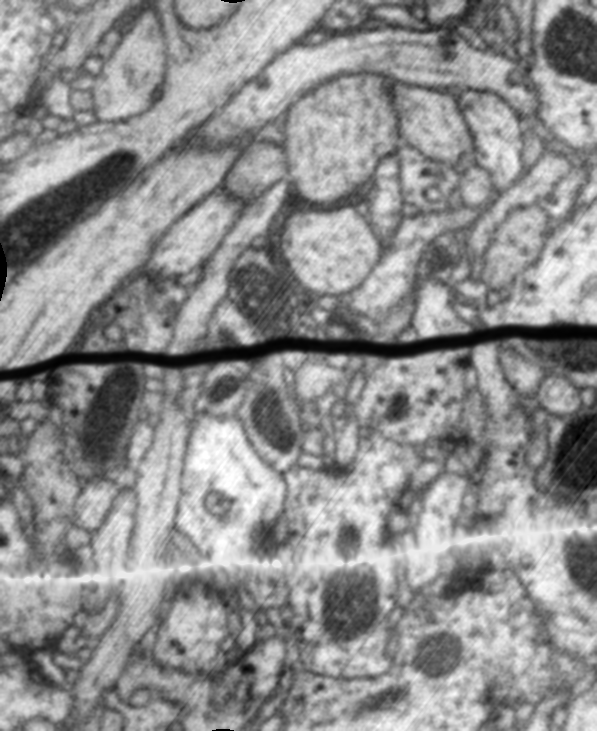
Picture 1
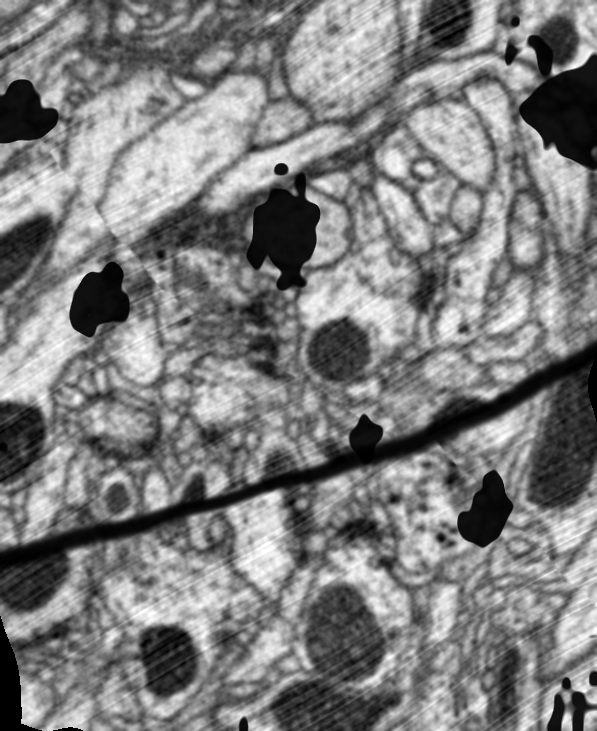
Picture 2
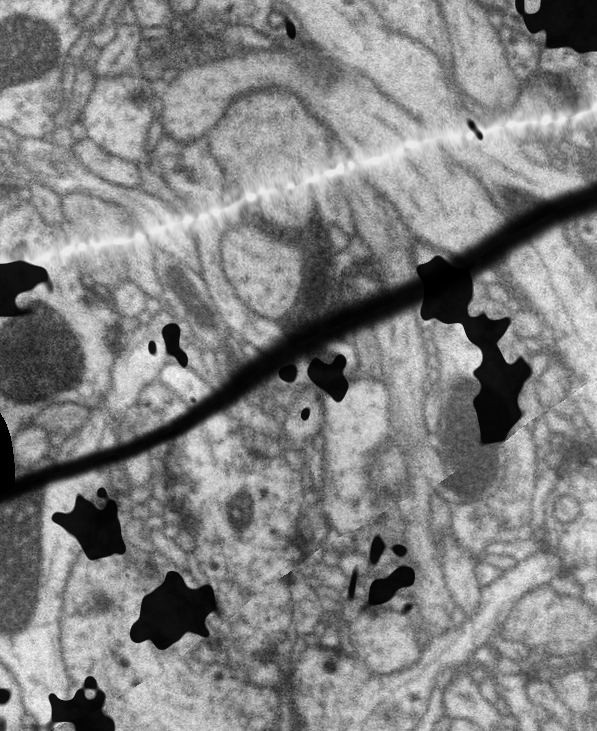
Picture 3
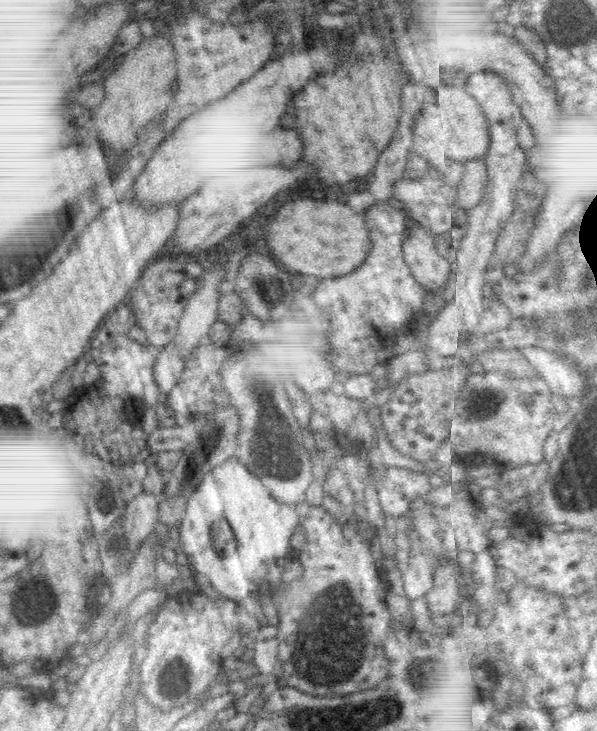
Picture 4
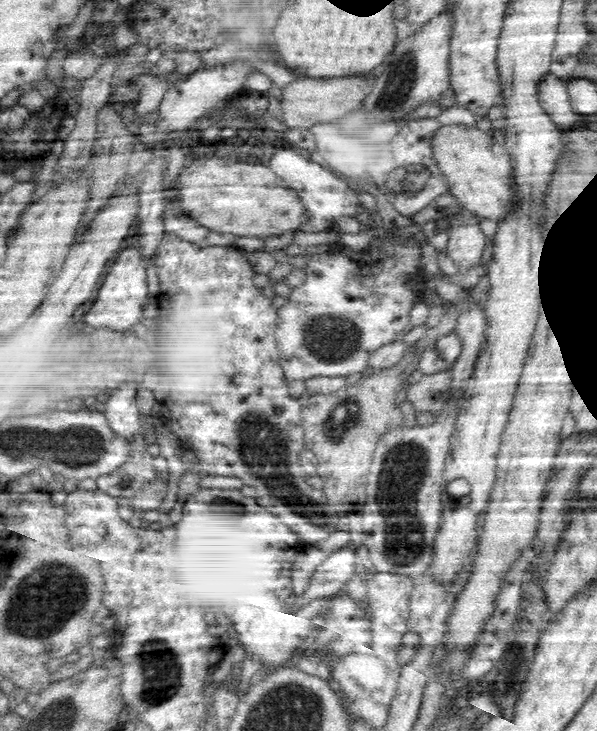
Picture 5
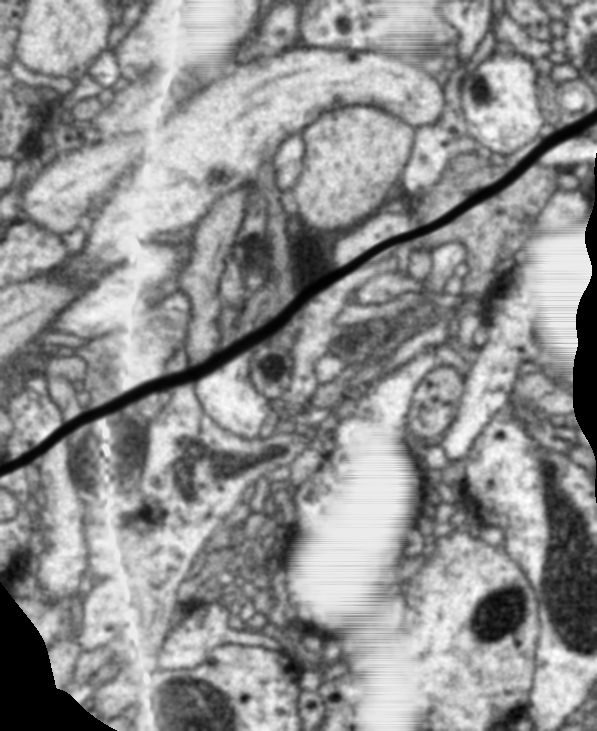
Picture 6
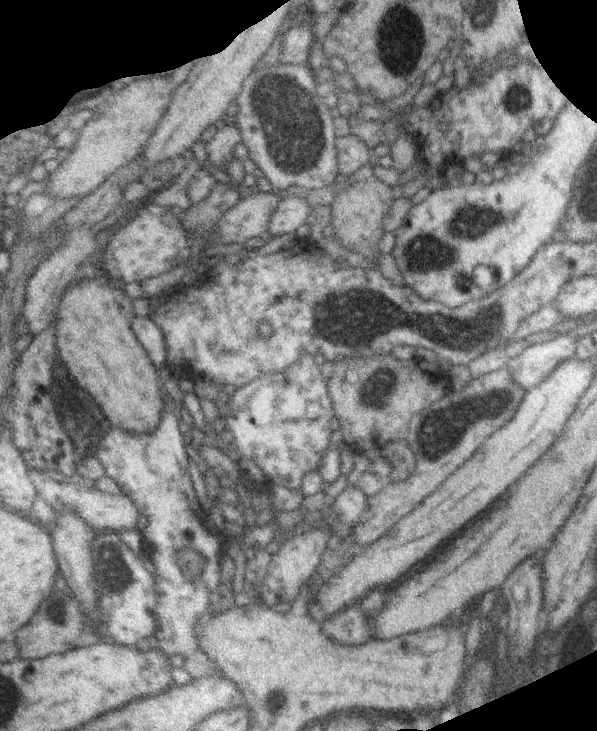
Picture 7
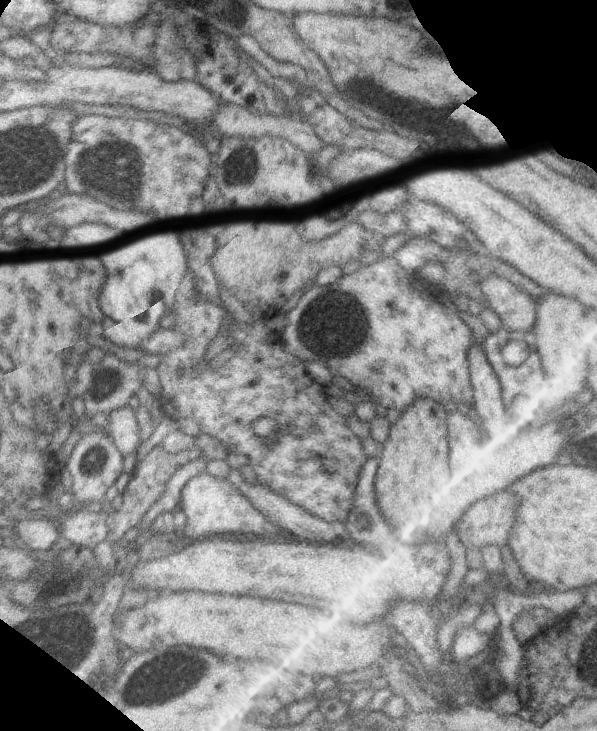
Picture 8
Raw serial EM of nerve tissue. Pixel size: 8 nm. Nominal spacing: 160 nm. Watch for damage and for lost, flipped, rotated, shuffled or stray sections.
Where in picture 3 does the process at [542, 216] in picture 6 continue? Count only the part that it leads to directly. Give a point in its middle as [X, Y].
[49, 204]

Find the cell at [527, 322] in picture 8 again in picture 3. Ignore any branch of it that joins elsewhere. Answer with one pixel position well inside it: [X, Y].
[115, 170]

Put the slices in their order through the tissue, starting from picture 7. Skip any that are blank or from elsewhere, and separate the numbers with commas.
7, 5, 8, 2, 4, 1, 3, 6

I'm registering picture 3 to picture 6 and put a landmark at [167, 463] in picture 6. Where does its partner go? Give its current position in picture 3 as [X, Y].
[415, 460]

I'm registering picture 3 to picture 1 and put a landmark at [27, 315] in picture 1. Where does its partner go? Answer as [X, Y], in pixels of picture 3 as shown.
[552, 264]

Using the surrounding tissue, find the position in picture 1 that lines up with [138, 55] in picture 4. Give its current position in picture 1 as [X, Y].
[130, 58]

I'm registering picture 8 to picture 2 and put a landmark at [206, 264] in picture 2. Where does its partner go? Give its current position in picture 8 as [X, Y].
[342, 489]

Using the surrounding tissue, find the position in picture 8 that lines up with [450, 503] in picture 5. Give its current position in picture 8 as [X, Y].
[297, 161]

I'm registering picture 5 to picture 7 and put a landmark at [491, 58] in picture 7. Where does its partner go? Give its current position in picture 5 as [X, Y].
[114, 686]

